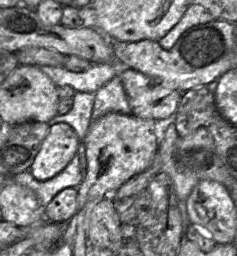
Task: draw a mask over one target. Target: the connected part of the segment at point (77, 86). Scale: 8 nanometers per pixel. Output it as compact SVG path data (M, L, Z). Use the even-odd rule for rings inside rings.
M116 61L113 63L92 63L88 69L82 72L72 72L63 67L37 66L40 71L47 75L55 86L67 85L75 92L95 94L102 86L110 82L123 69L130 69Z

